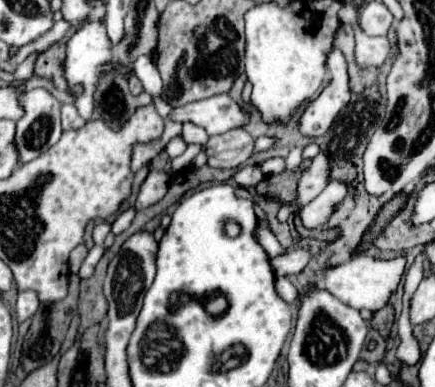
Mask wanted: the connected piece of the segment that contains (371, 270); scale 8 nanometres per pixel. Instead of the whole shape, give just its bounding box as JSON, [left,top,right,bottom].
[325,255,405,311]

